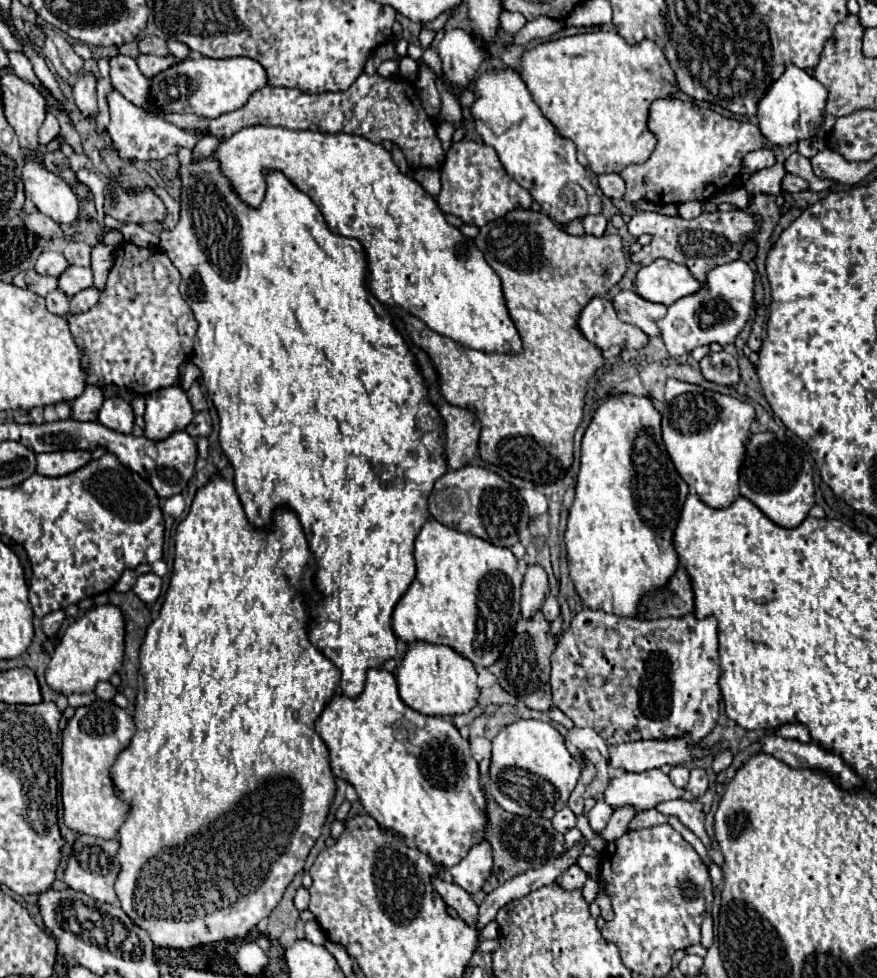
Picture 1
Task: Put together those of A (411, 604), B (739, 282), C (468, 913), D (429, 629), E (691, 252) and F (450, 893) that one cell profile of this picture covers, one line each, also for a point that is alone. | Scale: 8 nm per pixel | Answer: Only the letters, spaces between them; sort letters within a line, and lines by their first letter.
A D
B
C F
E

